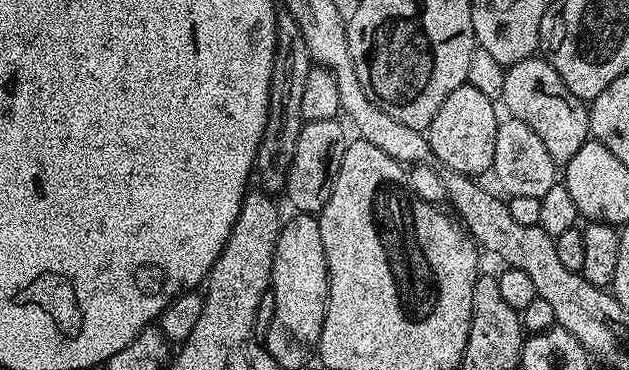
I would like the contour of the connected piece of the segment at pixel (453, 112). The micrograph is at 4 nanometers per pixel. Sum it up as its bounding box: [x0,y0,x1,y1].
[425,84,501,176]

